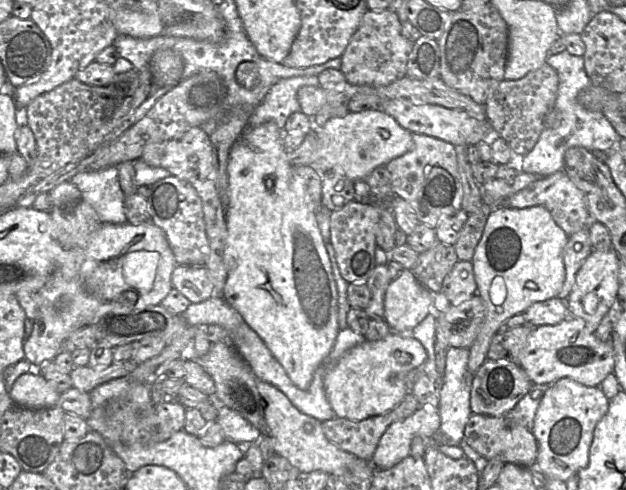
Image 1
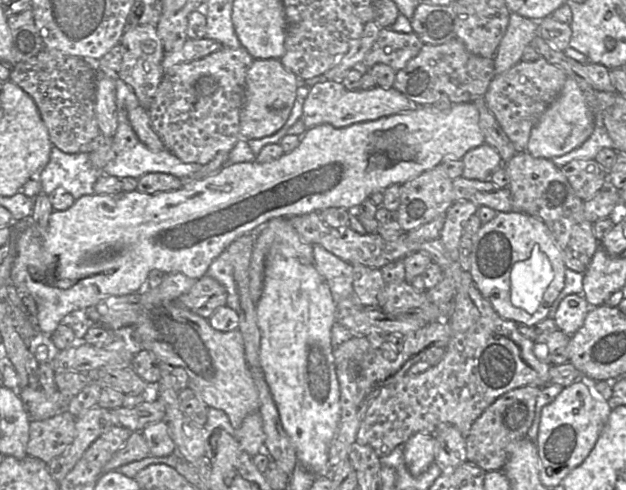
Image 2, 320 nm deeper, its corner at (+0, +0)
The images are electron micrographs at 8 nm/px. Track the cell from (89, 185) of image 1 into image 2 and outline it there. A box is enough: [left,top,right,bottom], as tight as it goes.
[36,146,103,200]

